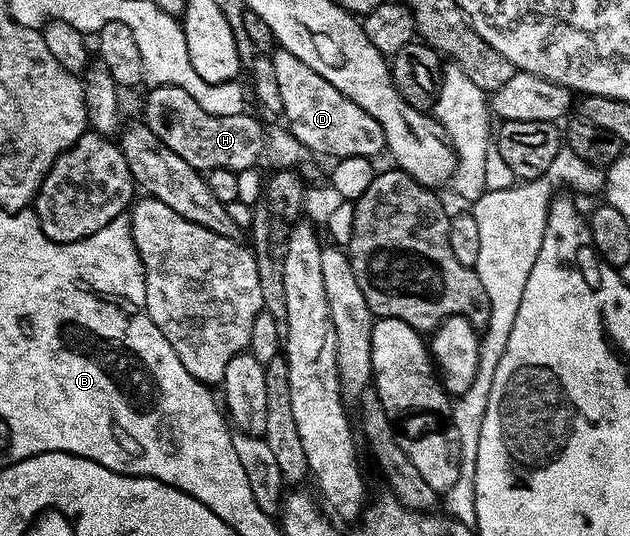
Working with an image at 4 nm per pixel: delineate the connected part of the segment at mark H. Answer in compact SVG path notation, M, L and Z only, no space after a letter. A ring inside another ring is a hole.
M156 85L143 106L143 122L185 162L202 172L231 169L234 172L256 167L263 156L263 124L250 113L211 115L180 87Z

